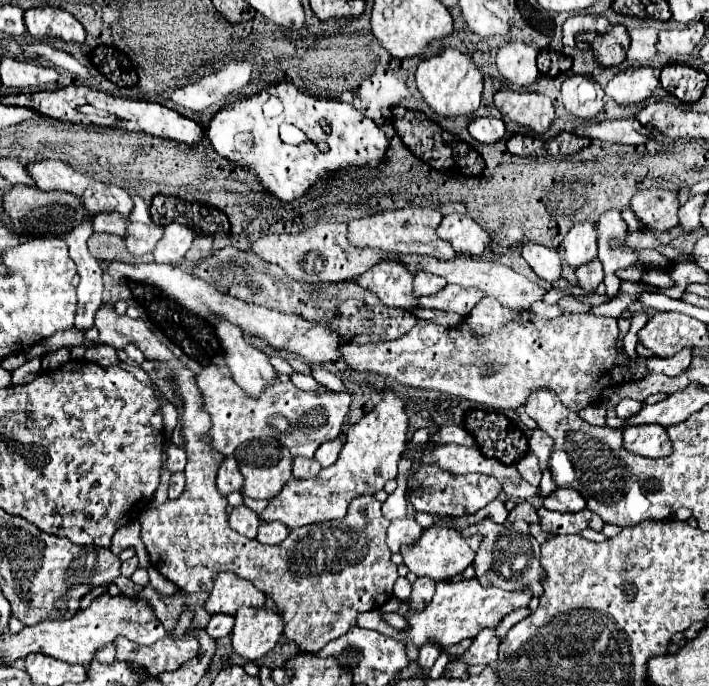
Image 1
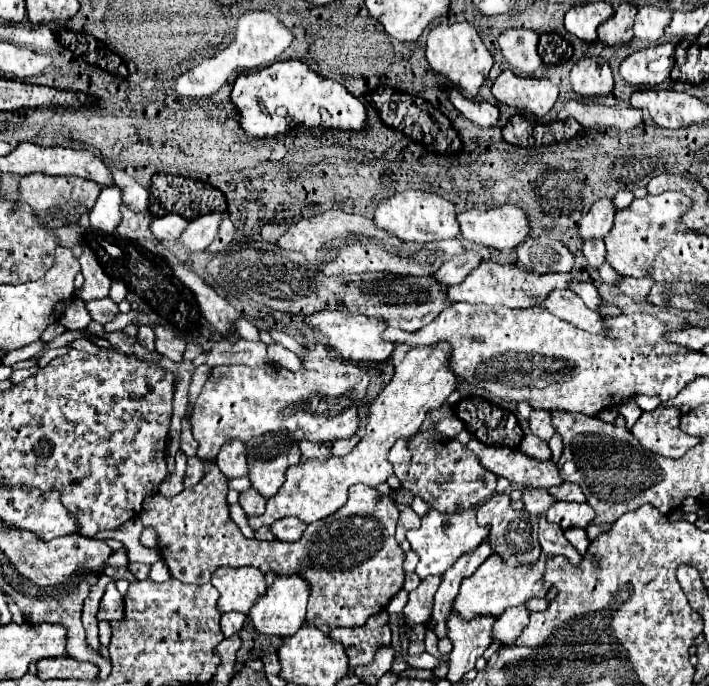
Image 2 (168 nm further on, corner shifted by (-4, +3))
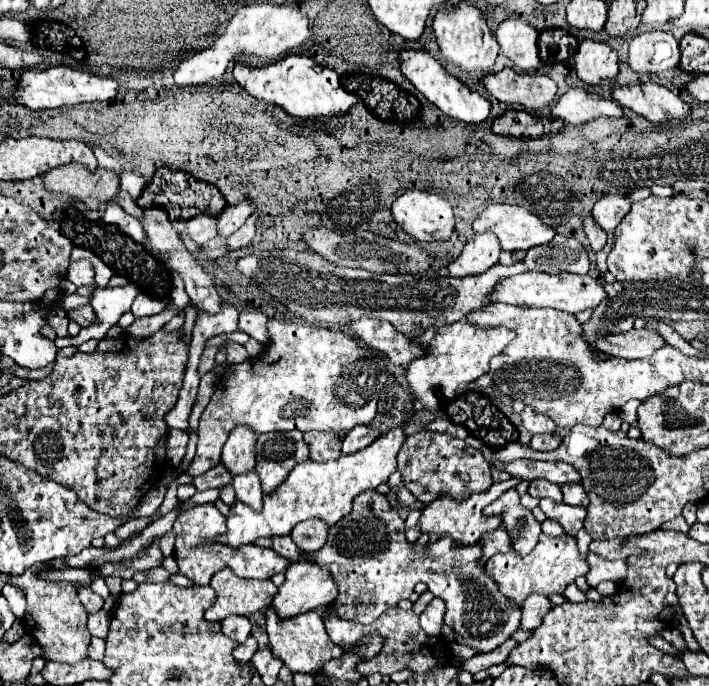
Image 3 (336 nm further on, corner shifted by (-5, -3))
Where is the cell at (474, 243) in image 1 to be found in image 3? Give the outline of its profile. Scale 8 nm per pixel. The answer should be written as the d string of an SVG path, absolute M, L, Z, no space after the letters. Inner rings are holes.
M491 204L473 220L473 232L493 232L507 252L527 252L533 246L551 242L557 234L535 214L515 204Z

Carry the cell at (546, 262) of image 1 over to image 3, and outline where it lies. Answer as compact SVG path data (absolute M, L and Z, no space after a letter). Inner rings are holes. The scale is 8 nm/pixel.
M555 238L547 244L529 248L525 252L523 264L527 266L527 270L547 274L587 274L591 270L589 254L575 238Z

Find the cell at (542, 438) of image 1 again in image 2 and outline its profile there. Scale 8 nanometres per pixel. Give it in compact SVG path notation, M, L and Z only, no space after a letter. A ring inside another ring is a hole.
M532 410L528 422L530 422L530 430L544 442L548 442L556 432L552 426L552 416L546 410Z

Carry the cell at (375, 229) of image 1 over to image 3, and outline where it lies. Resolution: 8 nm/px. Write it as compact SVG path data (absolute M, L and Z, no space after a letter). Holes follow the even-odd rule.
M405 192L393 202L391 214L405 234L419 242L449 240L455 230L453 210L443 198L409 196Z

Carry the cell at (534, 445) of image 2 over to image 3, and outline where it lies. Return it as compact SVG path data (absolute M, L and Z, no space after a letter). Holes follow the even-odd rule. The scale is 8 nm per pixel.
M535 434L531 438L531 442L529 442L529 448L531 450L537 450L537 452L549 452L549 450L559 448L559 444L561 444L561 438L555 436L555 434L547 434L547 436Z

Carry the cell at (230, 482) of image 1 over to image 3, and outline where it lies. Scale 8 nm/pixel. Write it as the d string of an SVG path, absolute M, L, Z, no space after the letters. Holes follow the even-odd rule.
M235 428L227 438L221 454L221 464L231 472L231 476L247 474L255 468L255 442L257 436L249 428Z

